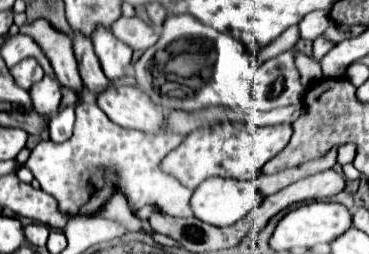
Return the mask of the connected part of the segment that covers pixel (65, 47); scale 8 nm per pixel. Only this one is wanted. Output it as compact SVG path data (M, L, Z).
M34 20L34 24L24 24L19 32L32 36L34 42L42 48L62 86L76 90L82 88L82 78L78 74L70 36L62 36L62 32L54 32L54 28L46 24L46 20Z

